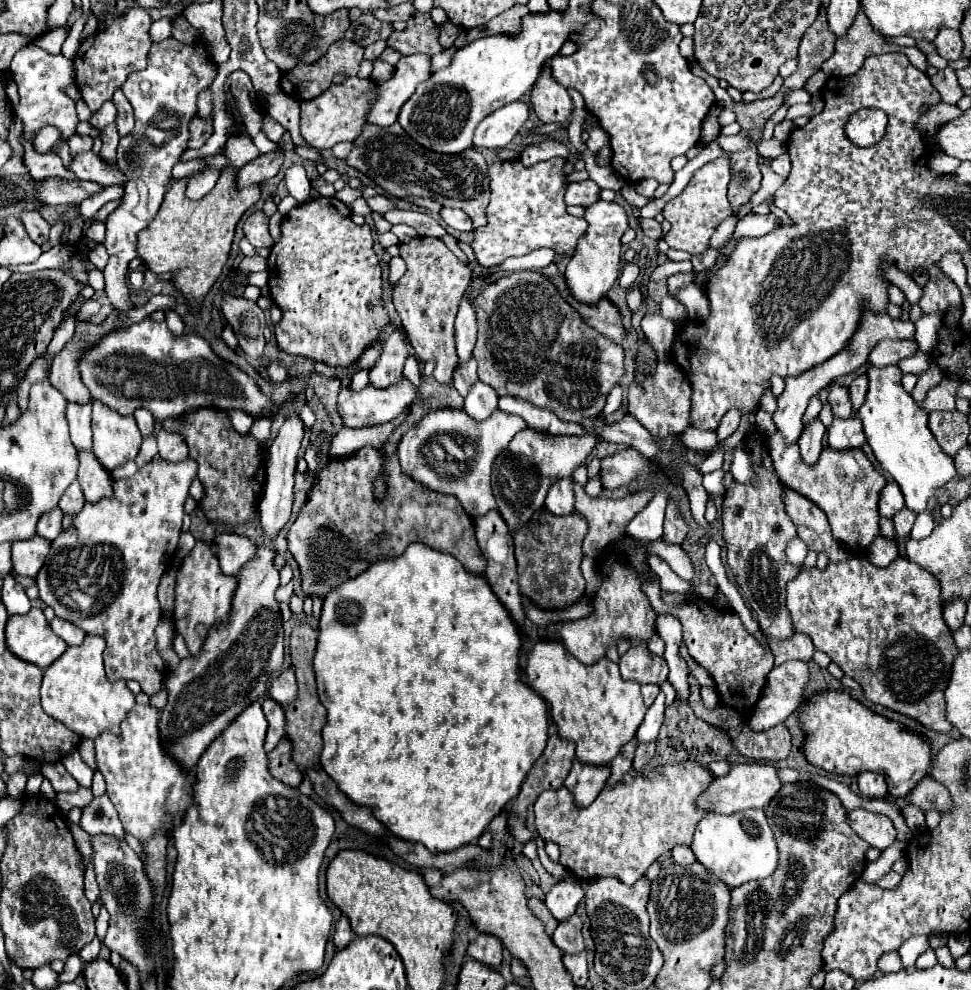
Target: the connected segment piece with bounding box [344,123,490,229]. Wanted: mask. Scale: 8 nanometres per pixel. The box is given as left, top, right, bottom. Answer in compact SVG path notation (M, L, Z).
M366 125L364 131L352 141L354 147L346 155L346 165L368 175L380 189L394 197L430 197L442 207L462 209L474 223L474 229L482 227L486 221L486 207L490 201L490 183L488 183L488 163L476 149L466 149L458 155L440 155L426 151L416 145L414 139L398 125L376 127Z

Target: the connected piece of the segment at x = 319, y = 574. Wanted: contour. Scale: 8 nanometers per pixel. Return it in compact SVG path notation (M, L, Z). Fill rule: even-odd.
M362 447L344 459L330 459L326 469L316 475L308 503L288 533L288 549L302 573L302 589L306 595L318 593L320 597L338 583L360 575L374 561L402 555L414 541L426 541L432 549L456 557L468 573L484 575L486 559L476 543L474 522L460 503L412 481L412 477L402 473L400 465L382 459L374 447ZM378 471L386 475L388 485L388 495L380 503L372 499L372 481Z

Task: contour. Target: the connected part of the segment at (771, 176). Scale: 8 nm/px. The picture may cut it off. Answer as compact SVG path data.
M760 163L760 171L762 171L762 187L760 187L760 191L750 199L750 203L748 203L740 213L748 213L748 211L752 211L752 207L754 207L754 205L758 205L758 203L762 203L766 197L774 195L774 193L776 193L776 189L784 183L784 177L776 175L776 173L772 171L772 167L770 167L770 165Z

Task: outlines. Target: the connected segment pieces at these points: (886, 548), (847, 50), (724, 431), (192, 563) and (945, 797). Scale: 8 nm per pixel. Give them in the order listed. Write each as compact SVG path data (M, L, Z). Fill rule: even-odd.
M876 537L872 541L872 547L866 551L866 559L874 563L874 567L888 567L898 557L898 547L892 539Z
M859 9L858 17L848 31L850 33L844 39L836 41L836 53L832 55L832 59L824 61L822 65L826 77L854 75L868 57L882 55L882 53L904 53L914 67L926 71L928 61L918 47L900 47L900 45L886 43L884 37L880 37L876 31L870 29L862 9Z
M730 409L730 411L724 415L724 419L720 421L718 429L716 429L718 443L724 441L726 437L730 437L730 435L738 429L738 425L740 425L740 411L738 411L738 409Z
M198 541L194 549L184 557L176 577L176 603L174 603L174 629L184 637L190 655L198 655L202 643L212 625L224 621L232 607L232 595L236 591L236 579L228 577L218 567L218 557L210 545Z
M924 777L908 795L908 801L918 805L922 811L928 811L930 807L936 807L940 813L948 811L952 807L950 795L944 785L932 781L930 777Z

